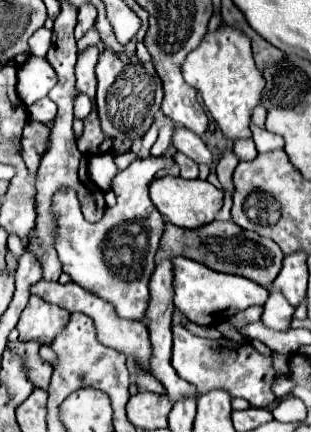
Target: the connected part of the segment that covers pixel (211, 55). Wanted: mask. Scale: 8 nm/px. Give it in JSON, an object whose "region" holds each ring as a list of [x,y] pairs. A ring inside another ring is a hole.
{"region":[[[223,26],[213,34],[205,34],[201,44],[185,58],[181,72],[185,82],[201,94],[203,104],[211,112],[225,138],[251,138],[251,112],[255,106],[261,104],[265,78],[255,66],[251,54],[251,40],[245,34],[231,26]]]}

